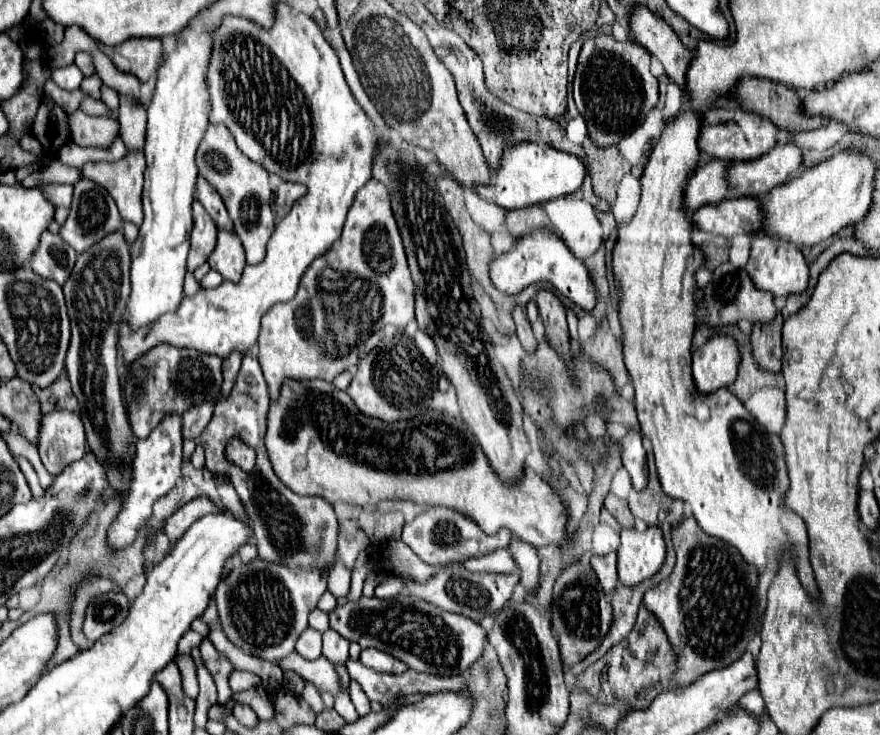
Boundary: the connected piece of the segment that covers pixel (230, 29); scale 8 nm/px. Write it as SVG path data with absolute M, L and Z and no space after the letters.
M278 4L276 22L270 30L256 26L246 18L224 18L214 36L214 52L208 68L208 90L212 98L212 124L226 124L234 134L238 148L262 164L268 172L282 180L302 182L308 186L308 194L300 198L300 206L292 206L290 214L276 224L276 230L268 242L268 254L258 264L248 264L240 282L222 282L218 288L200 288L192 298L184 296L176 314L164 314L154 326L142 330L128 330L126 322L120 322L118 350L124 362L140 358L144 352L160 342L168 342L180 348L194 348L198 352L230 356L232 352L246 354L258 338L260 318L276 302L290 302L298 290L300 278L306 268L340 238L346 222L348 208L354 202L356 192L372 178L372 162L376 150L382 146L380 132L366 112L356 102L350 86L346 84L338 56L324 38L314 18L306 14L292 14L290 6Z

